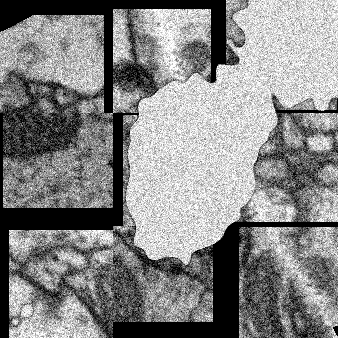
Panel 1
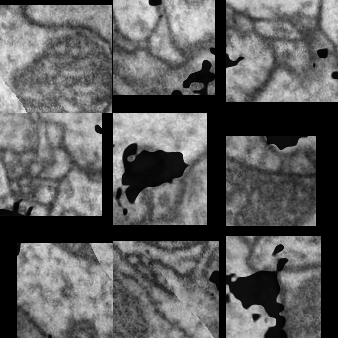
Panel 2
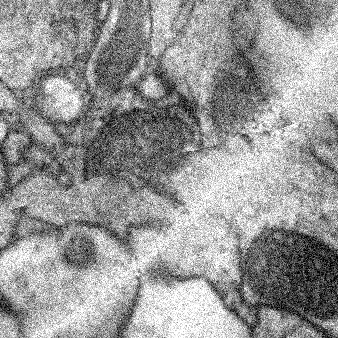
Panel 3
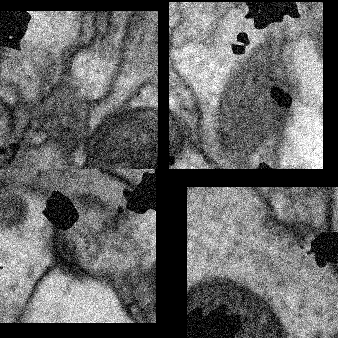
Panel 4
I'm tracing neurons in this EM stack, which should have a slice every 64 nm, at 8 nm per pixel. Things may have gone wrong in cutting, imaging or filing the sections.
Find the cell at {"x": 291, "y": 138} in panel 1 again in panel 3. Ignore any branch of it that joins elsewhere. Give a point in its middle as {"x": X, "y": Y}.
{"x": 16, "y": 141}

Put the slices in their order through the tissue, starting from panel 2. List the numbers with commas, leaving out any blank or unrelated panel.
2, 4, 1, 3

